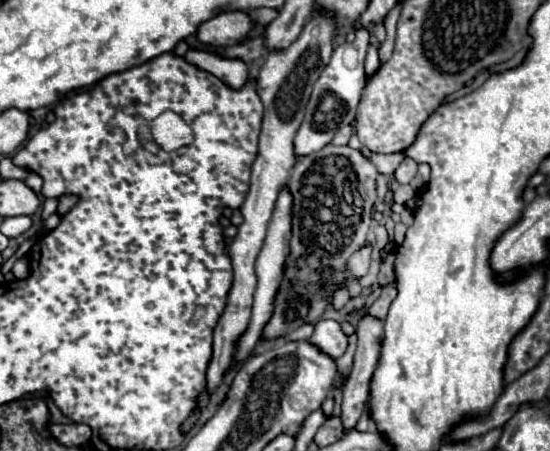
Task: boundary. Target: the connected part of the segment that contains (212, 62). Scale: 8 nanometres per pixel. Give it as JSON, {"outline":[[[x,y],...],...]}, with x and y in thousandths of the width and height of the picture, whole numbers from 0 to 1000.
{"outline":[[[362,109],[340,113],[336,131],[344,140],[358,144],[362,153],[387,162],[391,171],[409,180],[409,188],[416,188],[420,197],[435,197],[453,175],[449,144],[438,131],[409,131],[409,126],[398,126],[391,118],[362,113]]]}

